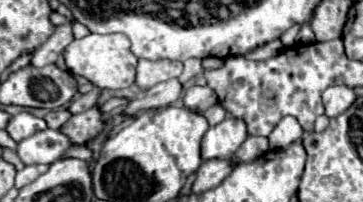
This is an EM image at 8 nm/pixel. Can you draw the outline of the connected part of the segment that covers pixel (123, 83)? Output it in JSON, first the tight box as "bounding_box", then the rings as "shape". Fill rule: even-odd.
{"bounding_box":[64,33,138,89],"shape":[[[90,33],[82,39],[74,39],[64,49],[64,61],[72,75],[86,77],[90,83],[98,85],[100,89],[124,89],[134,83],[134,65],[138,59],[130,51],[130,41],[122,33],[110,33],[110,35],[96,35]]]}

